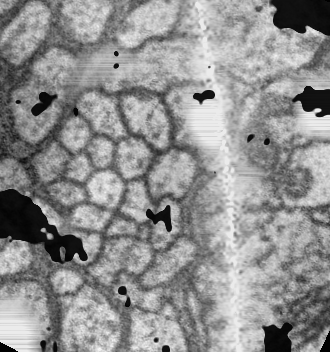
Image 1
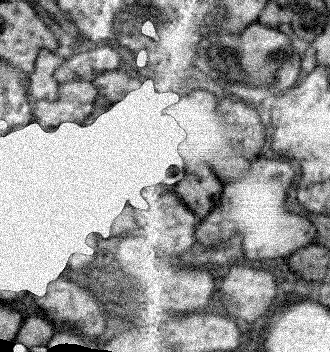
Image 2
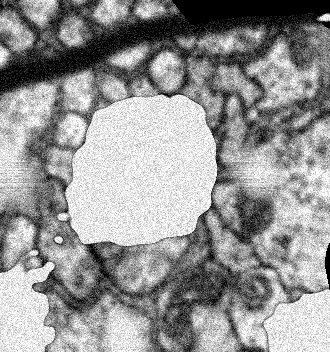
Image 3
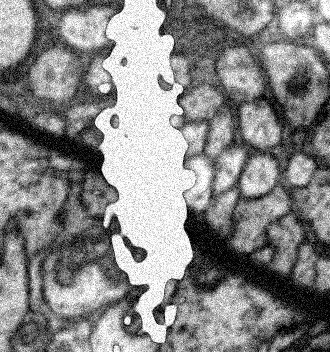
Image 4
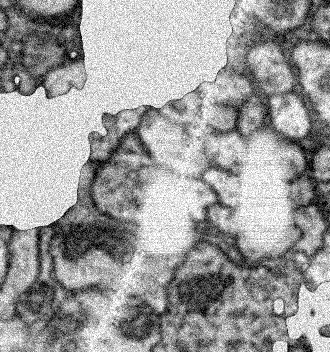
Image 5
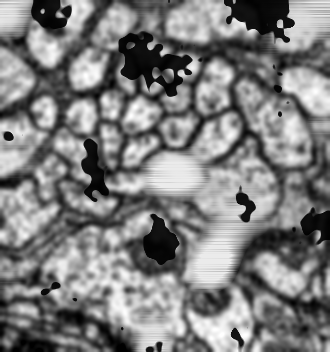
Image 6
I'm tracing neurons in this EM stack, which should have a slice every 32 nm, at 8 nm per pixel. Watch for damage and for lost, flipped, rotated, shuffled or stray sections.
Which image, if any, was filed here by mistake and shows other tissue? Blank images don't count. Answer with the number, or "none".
none

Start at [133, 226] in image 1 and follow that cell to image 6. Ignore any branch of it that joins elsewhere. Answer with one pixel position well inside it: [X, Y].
[112, 140]

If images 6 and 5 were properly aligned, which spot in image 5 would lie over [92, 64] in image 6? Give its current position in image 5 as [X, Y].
[287, 110]

